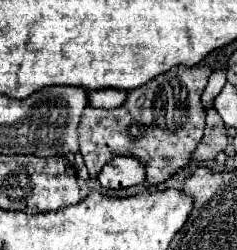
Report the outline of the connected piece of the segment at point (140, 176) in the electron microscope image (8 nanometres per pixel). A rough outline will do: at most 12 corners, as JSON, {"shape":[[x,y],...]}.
{"shape":[[114,157],[98,175],[102,187],[140,185],[146,167],[134,157]]}

